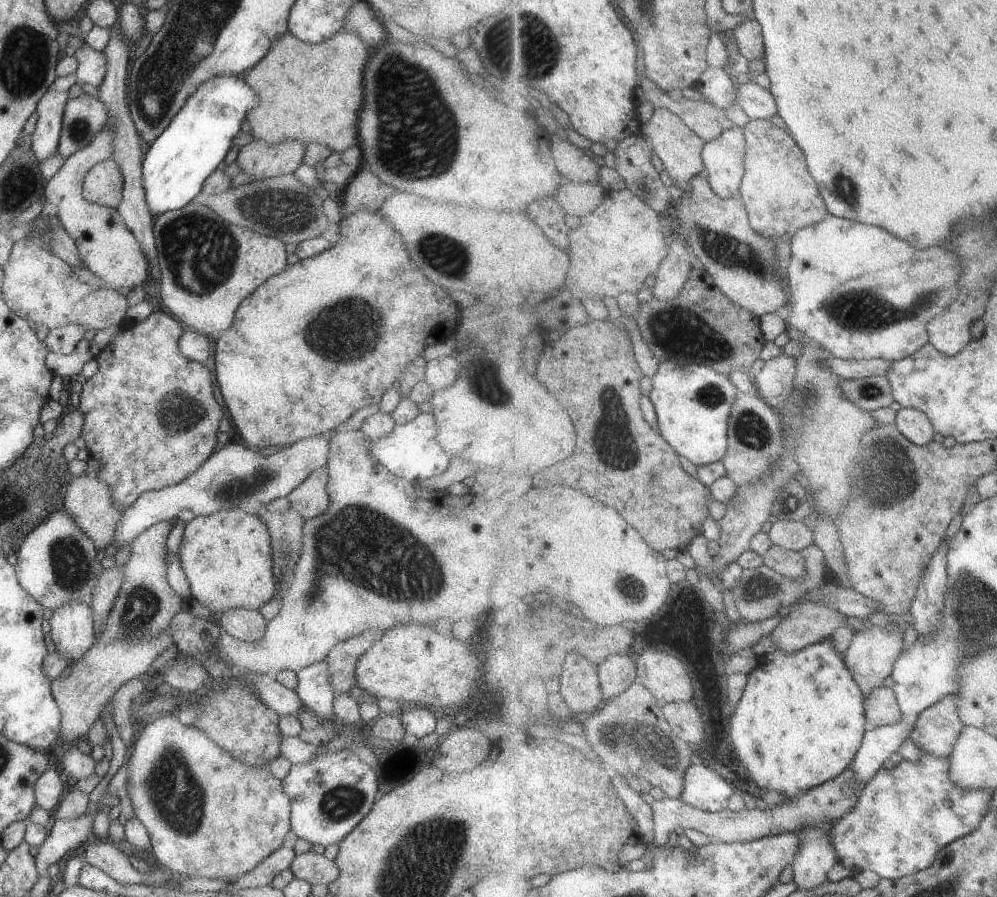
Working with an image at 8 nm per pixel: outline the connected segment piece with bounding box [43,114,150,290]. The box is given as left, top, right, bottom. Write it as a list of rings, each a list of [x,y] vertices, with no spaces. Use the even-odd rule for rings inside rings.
[[[106,118],[104,127],[84,146],[68,156],[59,170],[49,178],[44,188],[43,202],[56,214],[58,222],[73,238],[78,257],[90,273],[98,276],[107,289],[132,288],[141,284],[150,273],[147,258],[125,226],[116,209],[88,203],[82,196],[82,180],[95,164],[110,158],[116,119]]]

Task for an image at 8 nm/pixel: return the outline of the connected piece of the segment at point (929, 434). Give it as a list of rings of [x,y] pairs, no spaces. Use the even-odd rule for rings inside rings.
[[[903,407],[896,415],[897,428],[917,446],[929,445],[935,438],[935,427],[921,410]]]

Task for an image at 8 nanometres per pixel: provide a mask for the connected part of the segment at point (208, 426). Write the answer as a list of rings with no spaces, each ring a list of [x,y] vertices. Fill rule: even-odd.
[[[152,312],[142,321],[124,321],[120,326],[119,332],[111,338],[111,341],[96,354],[94,359],[98,364],[98,369],[93,376],[85,379],[82,384],[81,393],[78,395],[80,401],[77,409],[83,417],[82,431],[80,437],[85,441],[85,448],[88,450],[89,458],[93,458],[101,464],[98,477],[102,483],[105,483],[112,490],[112,506],[123,508],[128,507],[143,491],[151,489],[160,489],[169,485],[181,482],[188,477],[197,467],[205,462],[206,458],[213,452],[217,438],[217,426],[221,420],[221,406],[215,400],[213,394],[213,380],[211,372],[198,362],[187,360],[178,349],[178,338],[184,331],[183,326],[177,320],[173,320],[165,312]]]

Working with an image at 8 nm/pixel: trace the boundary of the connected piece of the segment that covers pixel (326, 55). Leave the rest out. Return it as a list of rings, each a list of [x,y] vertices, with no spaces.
[[[343,30],[314,45],[299,41],[289,32],[279,35],[271,43],[267,54],[244,73],[244,81],[258,98],[258,105],[247,111],[244,118],[250,126],[250,135],[268,145],[278,145],[287,139],[302,142],[305,146],[317,143],[338,154],[350,146],[357,146],[355,114],[361,108],[361,74],[369,54],[371,51],[357,35]]]

